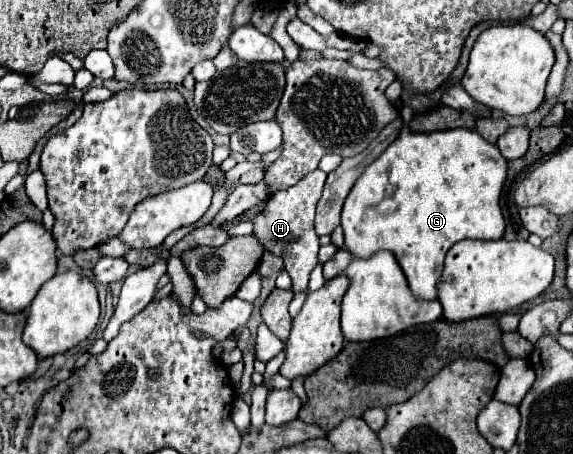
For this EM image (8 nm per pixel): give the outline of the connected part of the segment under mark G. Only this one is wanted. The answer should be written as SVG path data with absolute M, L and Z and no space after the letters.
M405 126L399 138L357 178L351 188L341 226L345 232L345 250L355 258L367 258L377 250L395 254L409 288L417 300L437 300L437 284L441 278L447 250L465 240L497 240L505 234L505 220L499 206L499 196L507 178L507 160L499 148L483 140L475 130L443 130L429 134L413 134Z

